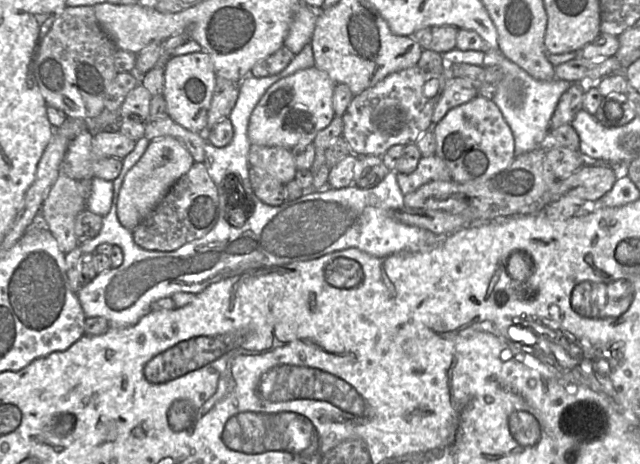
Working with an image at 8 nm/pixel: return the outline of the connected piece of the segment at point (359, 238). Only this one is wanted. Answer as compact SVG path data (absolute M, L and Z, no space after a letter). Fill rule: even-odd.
M310 43L280 73L261 78L249 74L240 83L236 104L228 117L233 127L231 142L224 147L215 147L208 142L204 145L203 164L218 189L219 218L206 235L177 250L148 251L139 247L133 240L132 231L123 227L118 220L116 205L120 187L127 172L139 161L150 143L144 136L136 141L134 149L122 159L121 171L112 182L111 208L103 218L99 234L90 241L79 244L84 254L93 254L102 243L118 246L123 253L123 262L119 267L97 274L77 292L86 318L103 317L110 327L129 327L150 312L151 304L161 298L171 298L179 292L199 294L209 285L247 269L317 259L348 248L357 248L375 257L386 257L416 248L430 240L431 236L437 236L391 217L392 212L406 208L395 170L389 171L378 185L369 189L351 185L341 189L311 189L300 198L285 201L280 206L265 204L256 197L249 179L248 163L251 146L248 124L252 111L275 82L314 66ZM245 195L248 199L244 199Z

